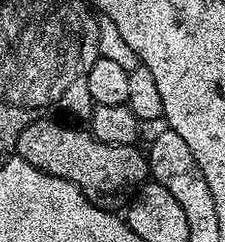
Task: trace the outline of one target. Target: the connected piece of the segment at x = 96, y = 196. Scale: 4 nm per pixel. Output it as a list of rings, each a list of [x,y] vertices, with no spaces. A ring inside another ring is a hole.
[[[55,117],[38,118],[18,136],[16,154],[26,164],[34,164],[50,176],[70,180],[98,208],[119,211],[127,207],[130,199],[149,177],[148,159],[143,149],[122,144],[102,144],[87,129],[75,130],[72,126],[63,126],[55,122]]]

